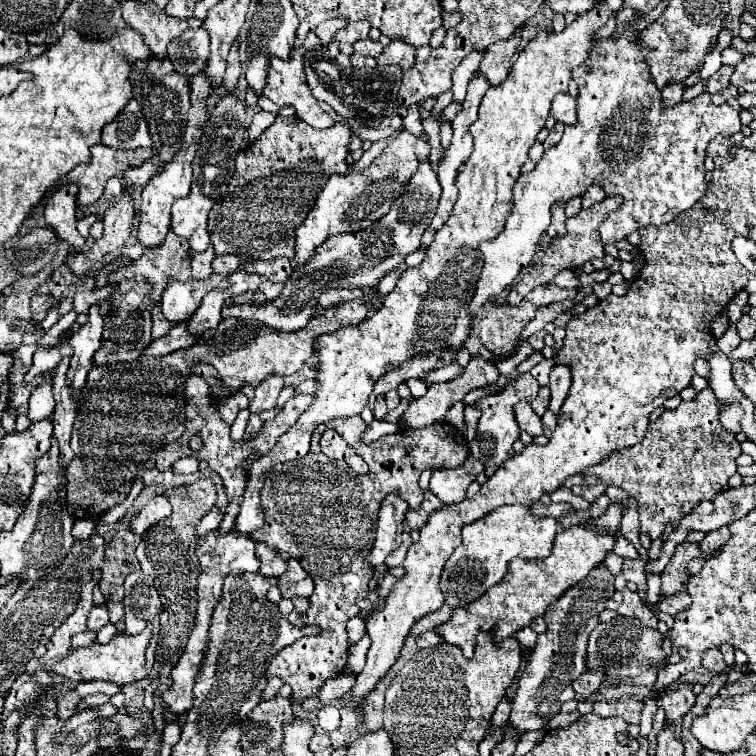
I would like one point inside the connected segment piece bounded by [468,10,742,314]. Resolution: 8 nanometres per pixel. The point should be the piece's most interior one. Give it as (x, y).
(628, 142)

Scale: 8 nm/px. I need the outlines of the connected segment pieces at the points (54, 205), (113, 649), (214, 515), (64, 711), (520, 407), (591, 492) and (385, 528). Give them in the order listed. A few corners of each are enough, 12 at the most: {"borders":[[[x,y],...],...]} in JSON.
{"borders":[[[78,186],[58,188],[44,204],[44,218],[68,244],[82,248],[76,230]],[[116,634],[108,644],[76,648],[52,672],[118,686],[146,678],[140,634]],[[213,507],[201,520],[196,534],[202,534],[218,528],[223,515]],[[74,690],[56,694],[58,718],[74,714],[80,696]],[[528,402],[514,406],[520,430],[540,436],[542,418]],[[604,484],[594,487],[575,485],[571,488],[575,495],[594,502],[604,494]],[[386,496],[380,508],[370,566],[384,564],[402,542],[408,504]]]}

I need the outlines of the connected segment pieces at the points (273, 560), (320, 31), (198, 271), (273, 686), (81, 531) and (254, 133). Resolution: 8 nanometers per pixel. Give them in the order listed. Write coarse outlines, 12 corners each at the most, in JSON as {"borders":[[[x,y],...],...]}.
{"borders":[[[256,542],[262,576],[282,576],[286,562],[276,550]],[[332,18],[316,28],[322,44],[330,44],[334,34],[346,28],[346,18]],[[210,244],[192,254],[192,278],[204,280],[212,274],[216,252]],[[269,678],[262,692],[264,701],[274,698],[284,685],[280,678]],[[92,518],[76,520],[72,536],[84,540],[94,530]],[[260,110],[248,128],[248,140],[254,144],[274,122],[276,114]]]}

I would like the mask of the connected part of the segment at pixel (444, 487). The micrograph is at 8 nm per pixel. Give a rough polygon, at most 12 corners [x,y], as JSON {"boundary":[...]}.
{"boundary":[[466,458],[456,470],[434,470],[430,490],[444,502],[466,498],[484,466]]}

